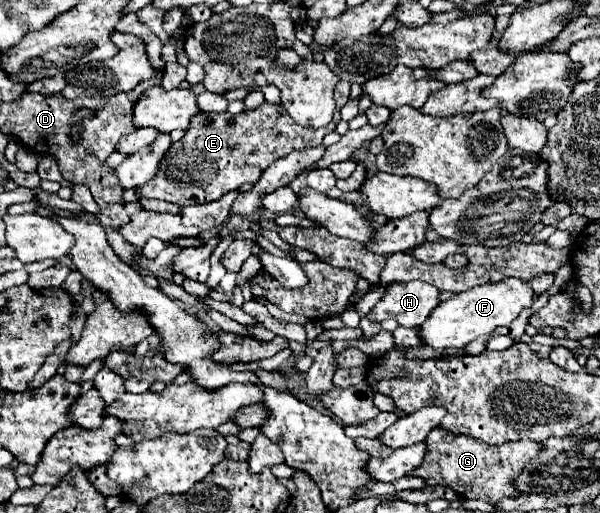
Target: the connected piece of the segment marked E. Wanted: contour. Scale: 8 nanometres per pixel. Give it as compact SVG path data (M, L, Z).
M340 80L334 88L334 120L330 120L326 128L298 126L280 104L274 106L268 102L264 102L258 110L244 110L240 114L200 112L190 122L184 138L170 146L162 158L158 174L154 174L154 180L136 188L136 196L172 202L182 208L190 204L214 202L226 192L238 190L242 184L256 184L262 170L268 168L274 160L290 154L292 150L320 146L322 138L340 122L338 112L348 102L348 94L350 84Z

